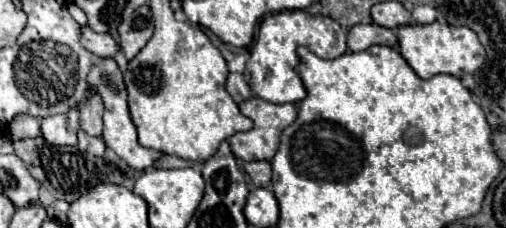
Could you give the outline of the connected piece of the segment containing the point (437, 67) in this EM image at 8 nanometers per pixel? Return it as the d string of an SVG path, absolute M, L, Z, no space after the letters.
M440 22L408 24L404 28L398 28L398 46L404 60L420 78L432 78L436 74L452 74L456 78L464 78L466 74L474 74L486 58L486 52L474 30Z

